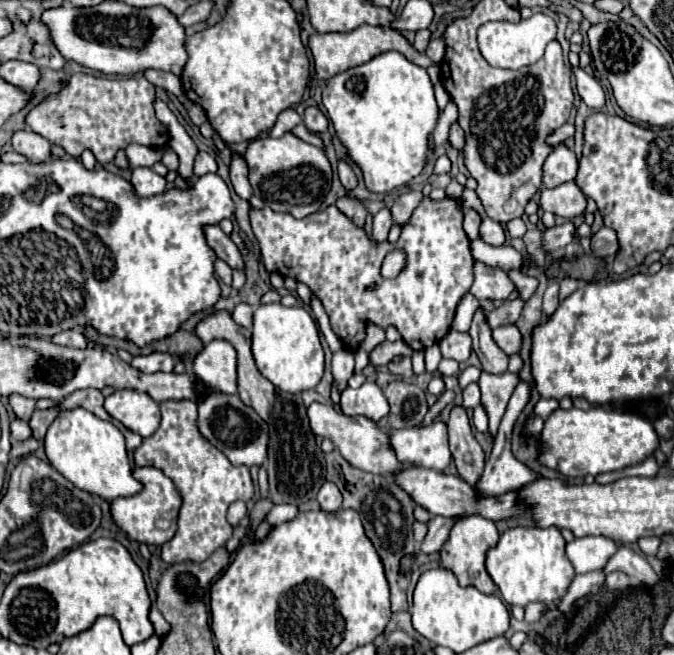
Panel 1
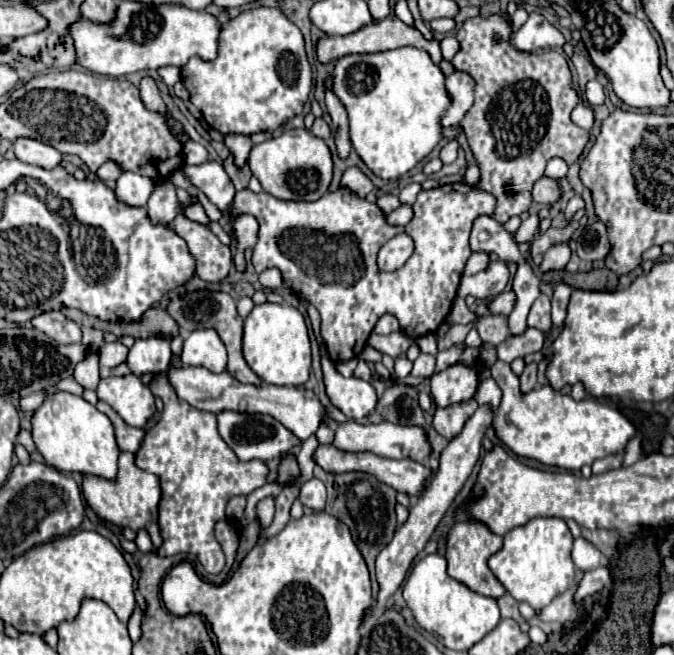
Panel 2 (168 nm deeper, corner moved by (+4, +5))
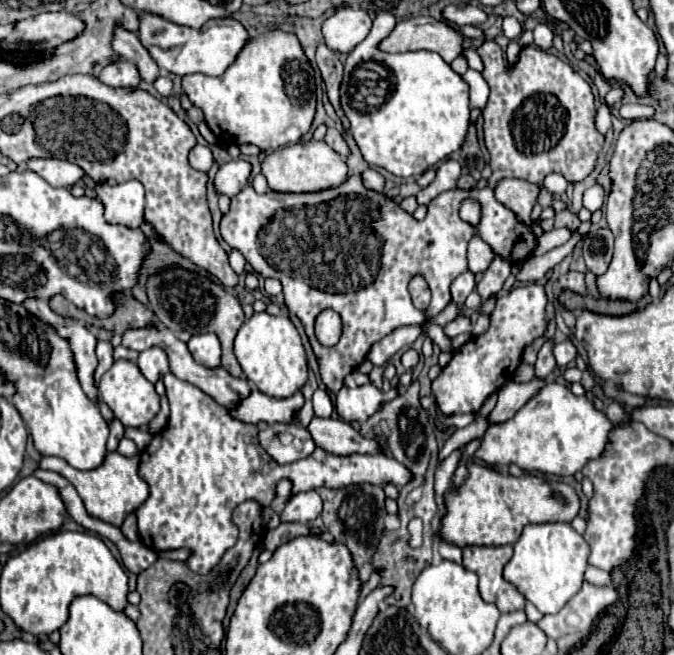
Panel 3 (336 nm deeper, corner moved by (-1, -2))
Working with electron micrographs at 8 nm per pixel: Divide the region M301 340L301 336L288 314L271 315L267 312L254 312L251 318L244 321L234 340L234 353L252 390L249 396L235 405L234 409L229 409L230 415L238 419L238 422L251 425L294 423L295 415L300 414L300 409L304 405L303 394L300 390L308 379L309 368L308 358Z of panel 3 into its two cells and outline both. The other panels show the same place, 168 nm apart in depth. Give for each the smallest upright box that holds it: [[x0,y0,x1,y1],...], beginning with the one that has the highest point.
[[234,312,308,399],[229,387,304,425]]

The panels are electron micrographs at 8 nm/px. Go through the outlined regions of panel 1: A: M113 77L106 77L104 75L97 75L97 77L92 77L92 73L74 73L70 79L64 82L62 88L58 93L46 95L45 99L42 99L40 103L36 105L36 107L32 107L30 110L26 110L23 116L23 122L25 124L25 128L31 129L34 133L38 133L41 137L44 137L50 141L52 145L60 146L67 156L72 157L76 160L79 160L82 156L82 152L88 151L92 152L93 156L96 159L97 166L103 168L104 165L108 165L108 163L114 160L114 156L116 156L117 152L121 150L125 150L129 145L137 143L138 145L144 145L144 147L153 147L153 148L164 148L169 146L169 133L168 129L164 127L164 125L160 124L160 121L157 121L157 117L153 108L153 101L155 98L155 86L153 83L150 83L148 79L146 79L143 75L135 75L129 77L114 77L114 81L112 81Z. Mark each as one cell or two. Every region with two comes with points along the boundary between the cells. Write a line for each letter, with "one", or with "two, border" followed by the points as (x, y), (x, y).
A: one

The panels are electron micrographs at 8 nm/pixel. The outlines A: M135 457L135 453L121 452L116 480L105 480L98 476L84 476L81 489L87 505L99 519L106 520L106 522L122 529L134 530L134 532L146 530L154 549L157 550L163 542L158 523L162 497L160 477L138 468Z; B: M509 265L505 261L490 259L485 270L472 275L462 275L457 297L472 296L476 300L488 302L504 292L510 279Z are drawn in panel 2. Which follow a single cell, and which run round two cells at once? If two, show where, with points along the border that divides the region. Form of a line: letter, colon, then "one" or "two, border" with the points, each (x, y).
A: one
B: one

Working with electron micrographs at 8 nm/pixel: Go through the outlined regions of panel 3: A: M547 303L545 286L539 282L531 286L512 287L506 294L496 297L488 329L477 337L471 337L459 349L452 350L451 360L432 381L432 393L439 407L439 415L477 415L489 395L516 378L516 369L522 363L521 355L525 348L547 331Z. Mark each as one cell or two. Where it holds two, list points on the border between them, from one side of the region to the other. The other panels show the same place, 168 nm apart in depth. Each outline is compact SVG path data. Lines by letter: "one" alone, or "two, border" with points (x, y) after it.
A: one

